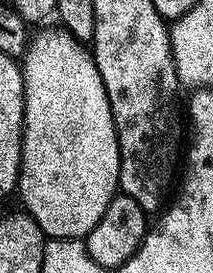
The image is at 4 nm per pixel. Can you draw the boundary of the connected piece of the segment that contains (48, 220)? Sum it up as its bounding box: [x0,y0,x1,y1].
[16,26,120,240]

